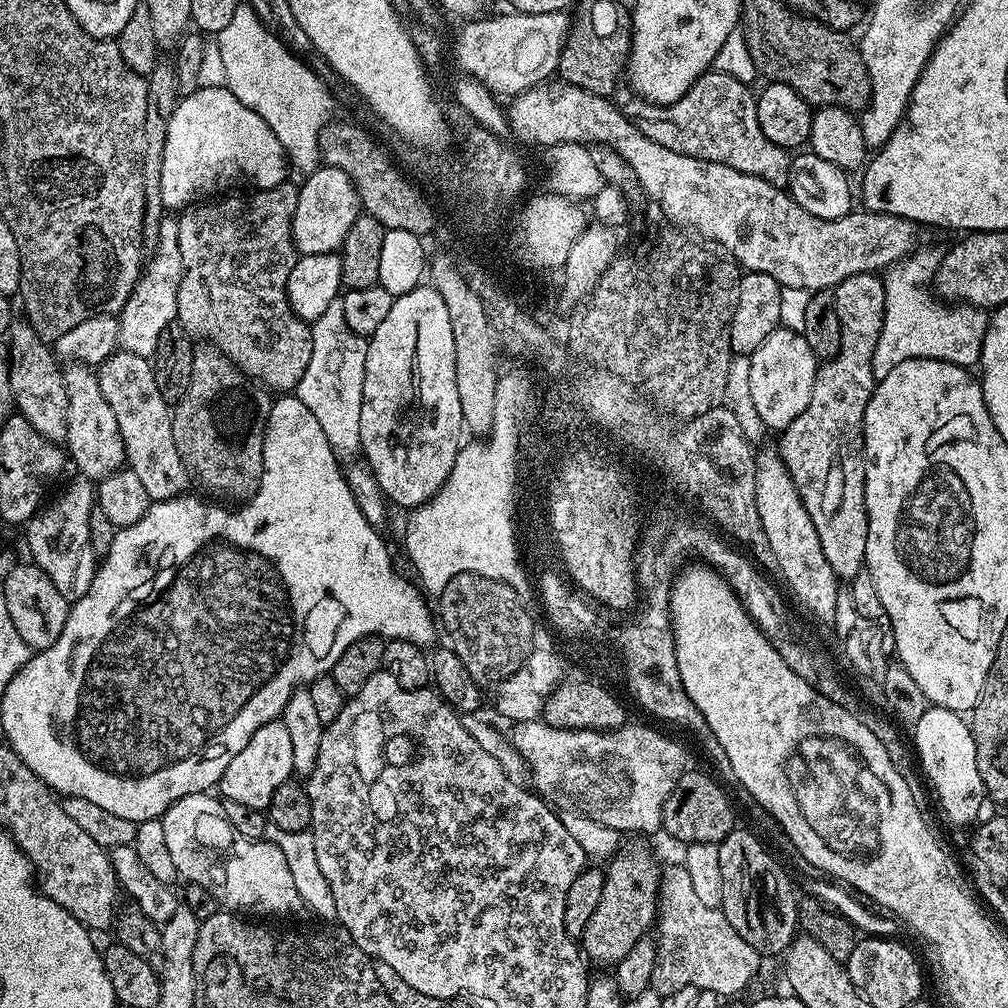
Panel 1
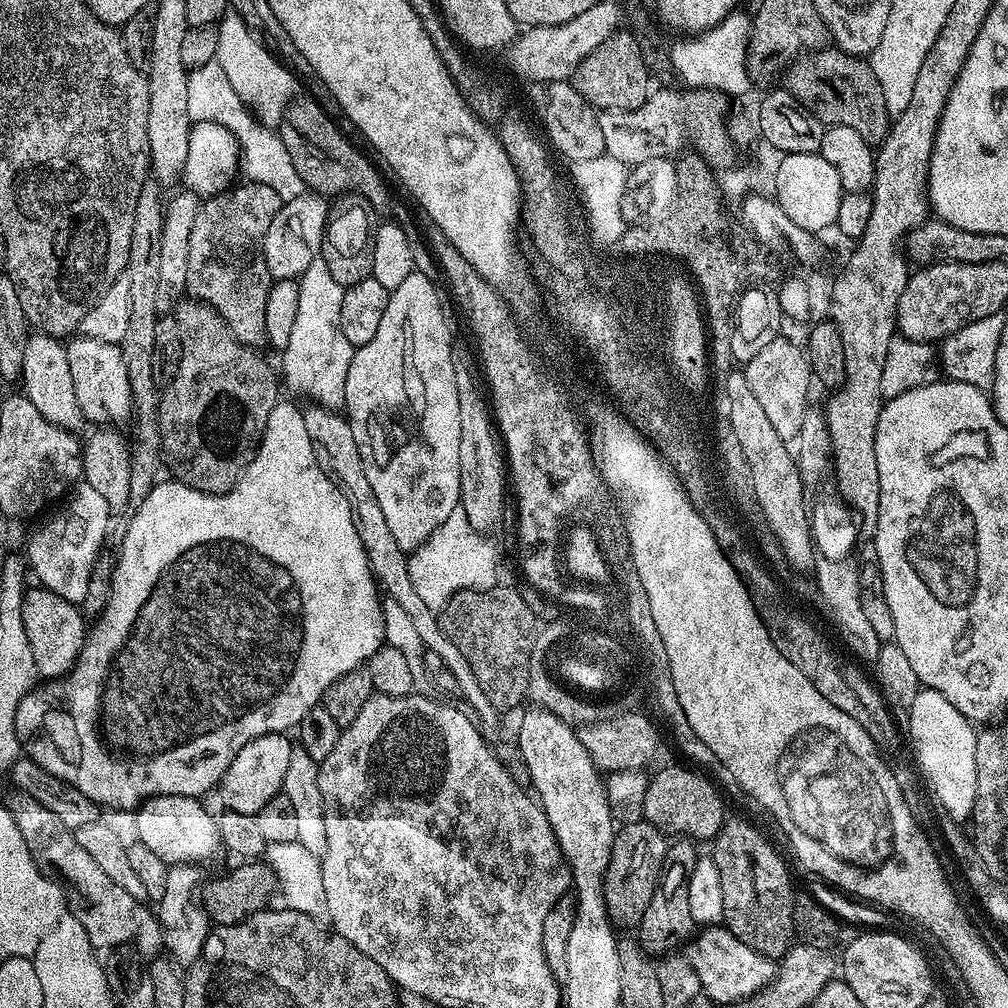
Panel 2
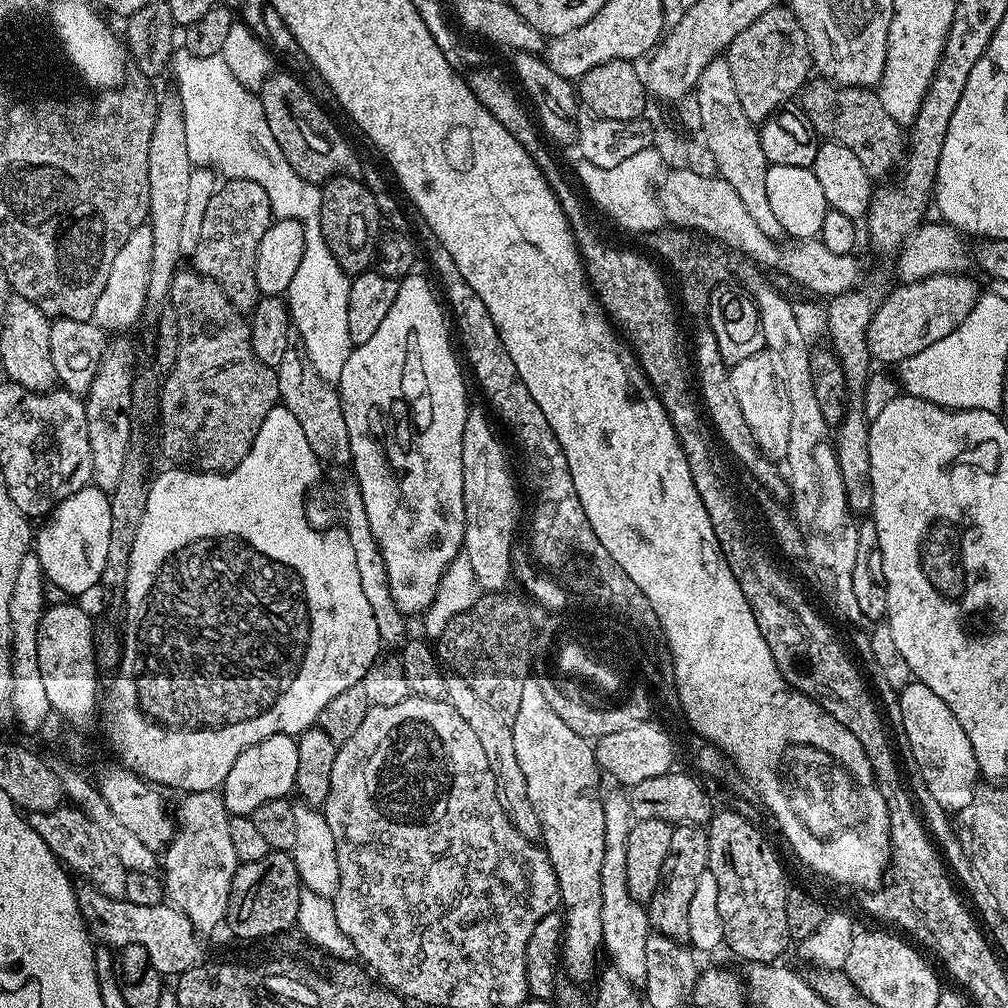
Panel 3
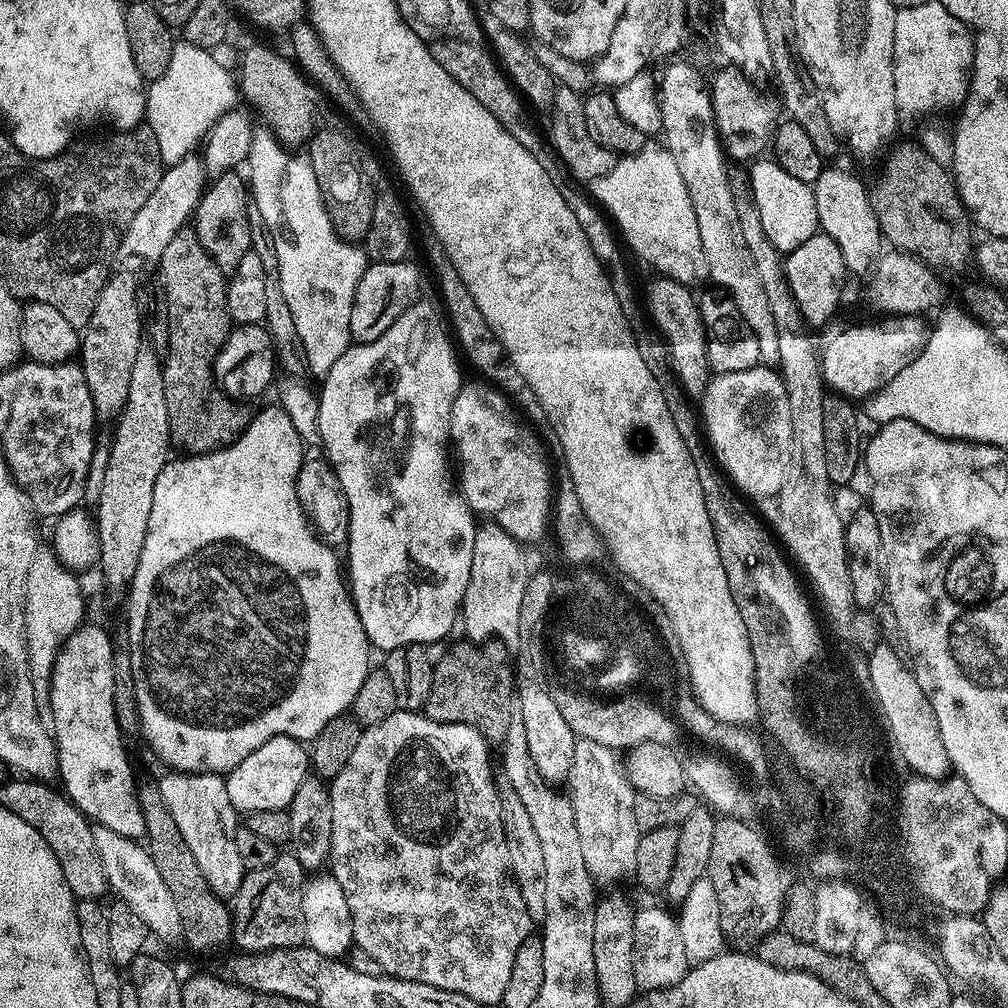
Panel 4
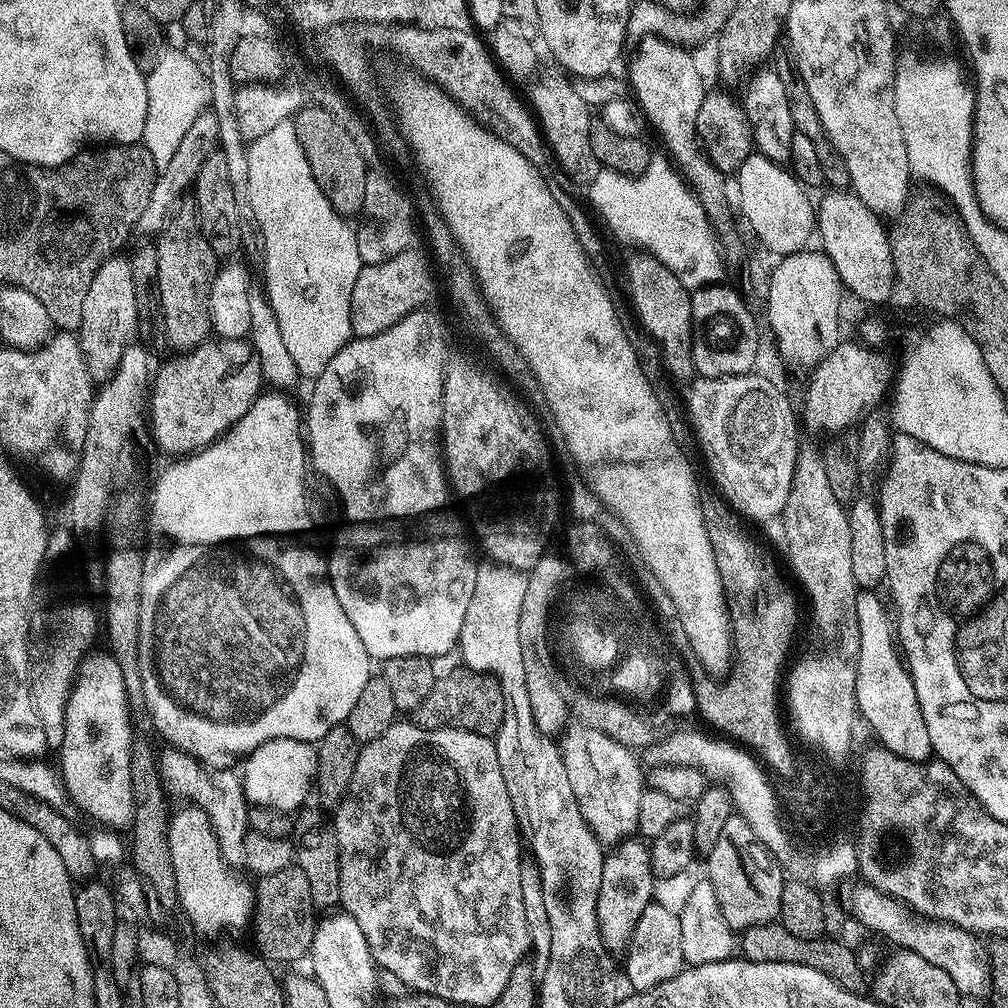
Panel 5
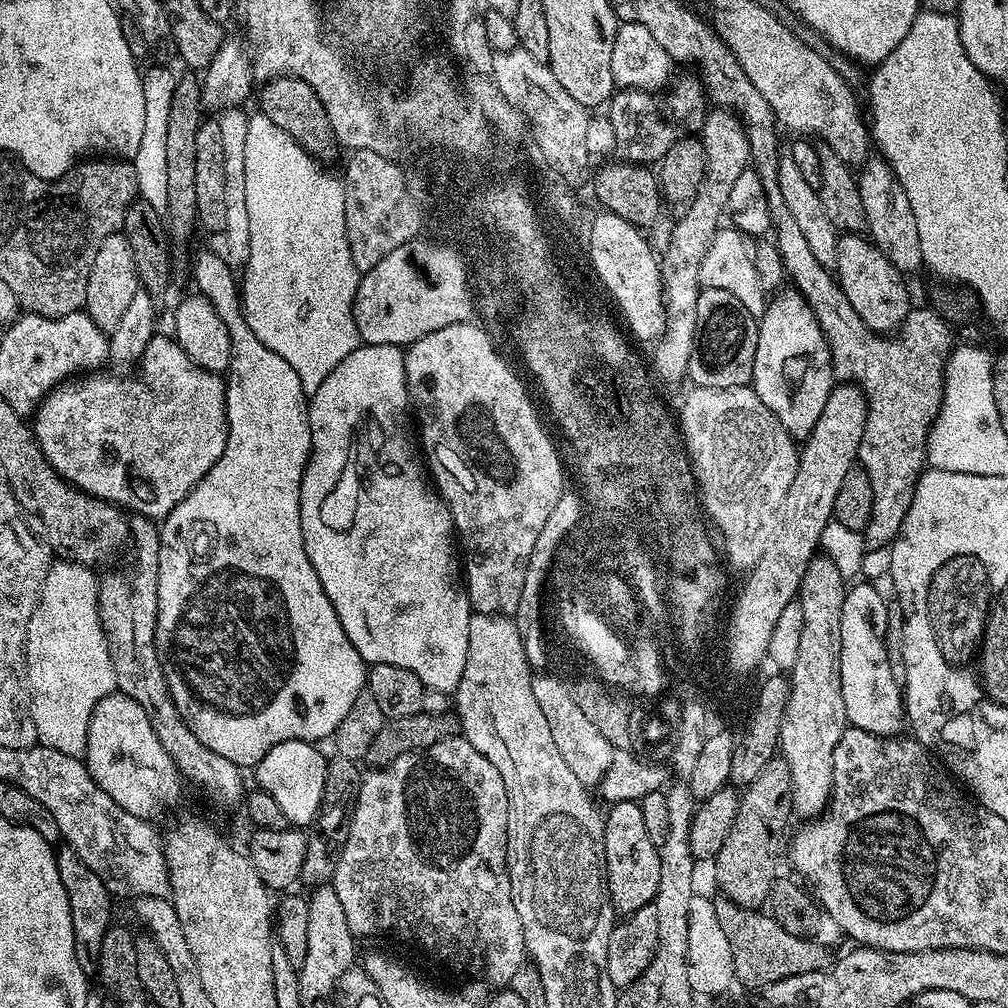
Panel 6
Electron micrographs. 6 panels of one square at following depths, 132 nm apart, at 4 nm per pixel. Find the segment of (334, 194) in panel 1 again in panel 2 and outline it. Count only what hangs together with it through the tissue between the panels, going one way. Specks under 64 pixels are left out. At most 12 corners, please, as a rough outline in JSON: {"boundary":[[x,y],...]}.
{"boundary":[[329,201],[281,203],[264,239],[273,281],[296,280],[318,259]]}

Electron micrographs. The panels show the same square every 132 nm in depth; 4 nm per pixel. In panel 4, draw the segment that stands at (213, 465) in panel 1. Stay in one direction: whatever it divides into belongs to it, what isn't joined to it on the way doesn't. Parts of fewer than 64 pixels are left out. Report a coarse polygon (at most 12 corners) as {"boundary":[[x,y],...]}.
{"boundary":[[195,227],[160,259],[172,448],[207,456],[254,415],[214,371],[234,327]]}

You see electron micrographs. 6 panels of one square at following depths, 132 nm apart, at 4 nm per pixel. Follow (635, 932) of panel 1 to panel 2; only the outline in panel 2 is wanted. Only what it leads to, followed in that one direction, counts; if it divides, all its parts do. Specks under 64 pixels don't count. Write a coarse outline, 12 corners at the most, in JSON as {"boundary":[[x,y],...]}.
{"boundary":[[640,818],[617,831],[604,875],[609,917],[639,925],[669,837]]}

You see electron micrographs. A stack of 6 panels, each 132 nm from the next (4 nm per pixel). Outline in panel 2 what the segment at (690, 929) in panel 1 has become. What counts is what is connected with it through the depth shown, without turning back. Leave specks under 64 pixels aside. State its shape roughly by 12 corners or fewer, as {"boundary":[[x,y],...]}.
{"boundary":[[724,926],[687,941],[713,1005],[749,999],[776,978],[777,961]]}

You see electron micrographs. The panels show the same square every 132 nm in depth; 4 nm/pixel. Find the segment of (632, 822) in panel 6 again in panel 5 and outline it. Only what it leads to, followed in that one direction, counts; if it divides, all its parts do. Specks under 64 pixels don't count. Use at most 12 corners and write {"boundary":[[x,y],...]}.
{"boundary":[[636,838],[605,855],[598,934],[627,949],[653,903],[649,847]]}

